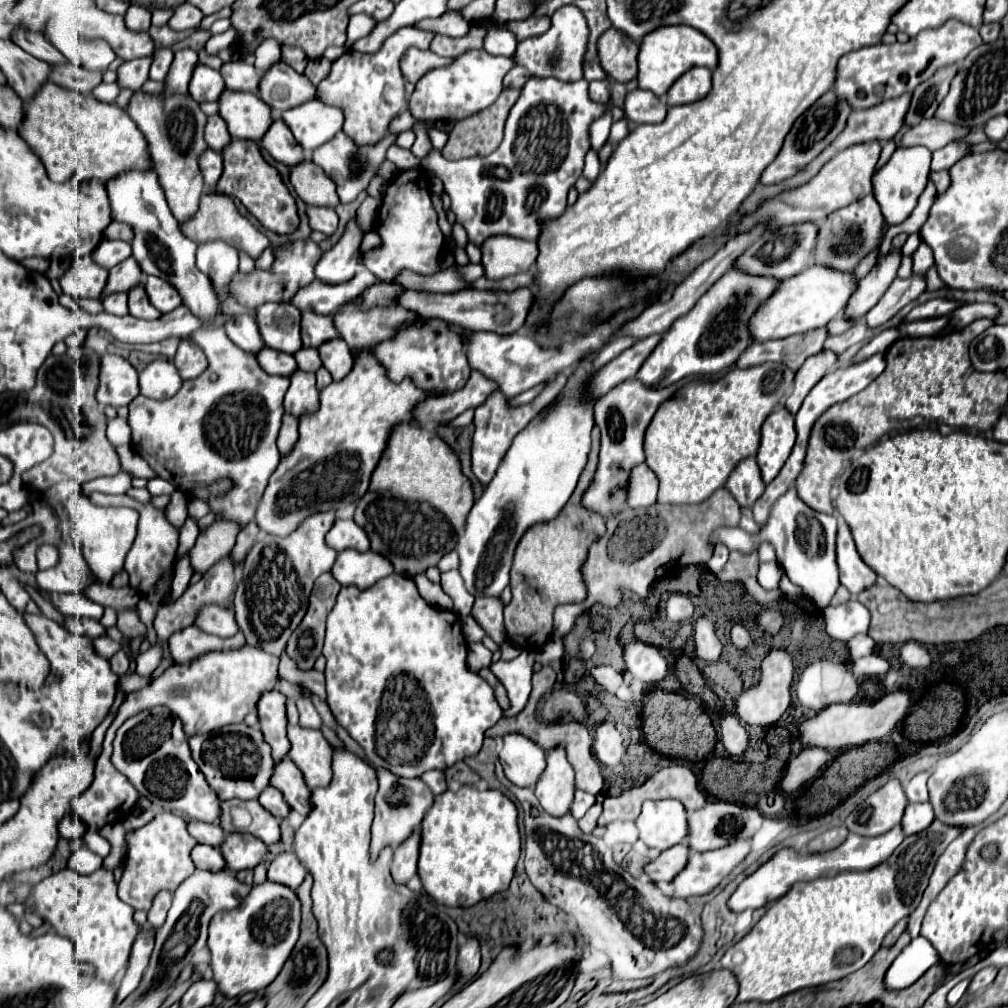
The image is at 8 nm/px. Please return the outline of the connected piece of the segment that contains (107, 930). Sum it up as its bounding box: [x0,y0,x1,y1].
[33,869,139,983]

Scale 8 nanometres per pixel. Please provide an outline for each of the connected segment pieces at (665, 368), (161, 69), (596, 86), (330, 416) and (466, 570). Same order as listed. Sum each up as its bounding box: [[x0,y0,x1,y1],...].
[[637,271,777,385],[149,47,173,81],[589,79,611,103],[255,355,429,535],[455,355,595,597]]

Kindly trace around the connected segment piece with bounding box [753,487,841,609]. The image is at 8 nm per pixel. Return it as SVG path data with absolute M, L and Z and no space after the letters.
M791 487L777 503L771 507L771 515L765 527L753 537L767 539L777 549L779 565L785 569L791 583L799 585L819 609L825 609L833 599L839 583L839 567L835 561L835 537L837 537L837 519L833 515L817 513L807 507L799 497L795 487Z

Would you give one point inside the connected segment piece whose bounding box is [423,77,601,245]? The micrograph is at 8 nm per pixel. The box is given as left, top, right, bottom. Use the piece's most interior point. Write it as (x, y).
(490, 195)

